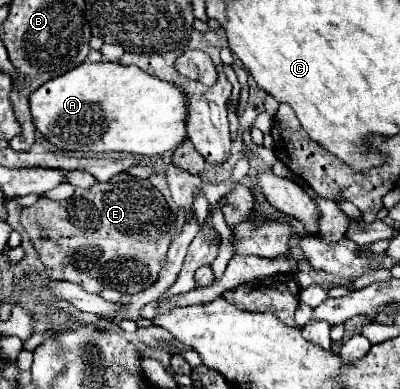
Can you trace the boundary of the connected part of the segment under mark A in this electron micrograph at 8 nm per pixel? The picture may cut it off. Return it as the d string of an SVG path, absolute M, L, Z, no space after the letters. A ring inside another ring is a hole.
M81 63L79 67L43 83L29 97L29 109L35 129L57 149L97 155L97 153L137 153L137 155L163 155L171 153L185 139L185 117L187 97L171 83L161 81L139 67L125 67L119 63Z

